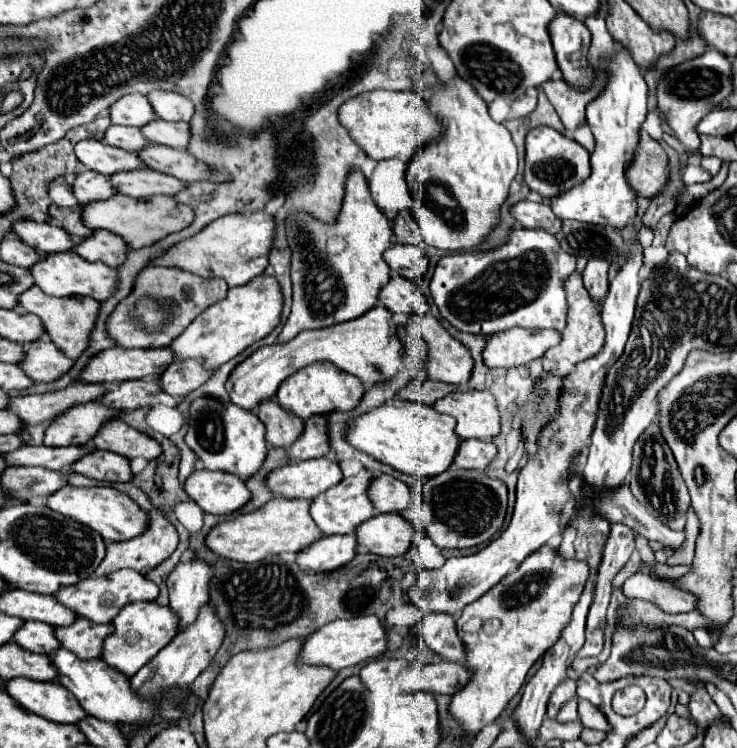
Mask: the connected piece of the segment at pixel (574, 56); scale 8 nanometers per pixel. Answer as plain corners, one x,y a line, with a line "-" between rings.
558,13
556,19
550,23
548,31
552,37
558,67
562,71
562,79
572,83
572,87
580,87
580,91
592,87
594,69
588,63
588,27
574,17

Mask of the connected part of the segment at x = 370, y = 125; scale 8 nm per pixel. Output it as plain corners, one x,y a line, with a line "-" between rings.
378,89
346,101
340,107
340,121
348,127
352,139
366,151
368,157
400,159
410,163
422,147
442,137
444,127
428,111
426,99
418,91
386,91

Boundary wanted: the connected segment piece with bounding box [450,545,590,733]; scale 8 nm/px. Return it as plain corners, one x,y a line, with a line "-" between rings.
544,545
512,575
492,587
492,591
464,607
456,629
468,651
466,659
472,679
452,697
450,711
466,731
482,731
506,709
508,701
524,685
530,667
560,639
564,627
570,623
588,575
588,563
564,559
558,549

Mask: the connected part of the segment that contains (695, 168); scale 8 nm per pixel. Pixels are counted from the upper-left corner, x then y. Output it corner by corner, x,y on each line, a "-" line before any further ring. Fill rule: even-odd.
688,163
686,169
684,169
684,183
686,185
692,185
692,183
704,183
704,181
710,181
712,175
702,169
702,165
698,163

